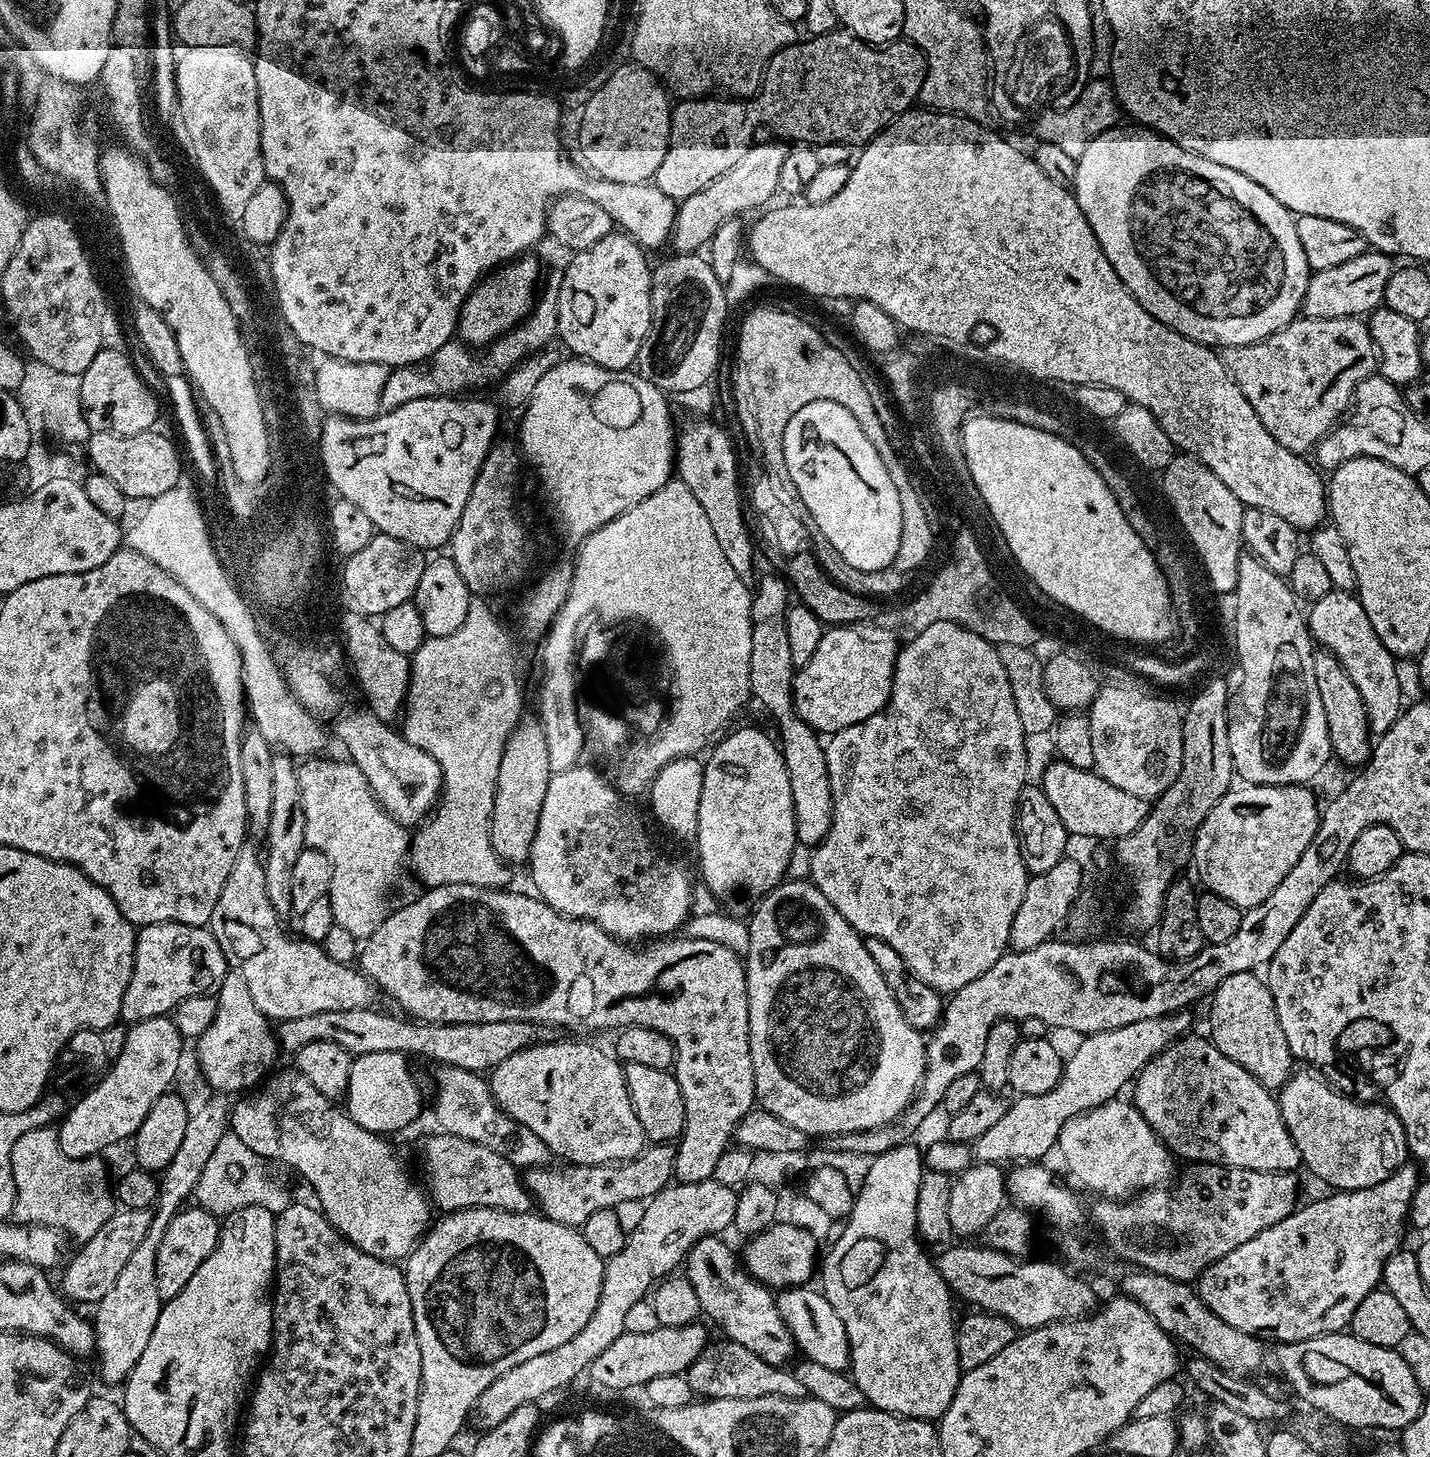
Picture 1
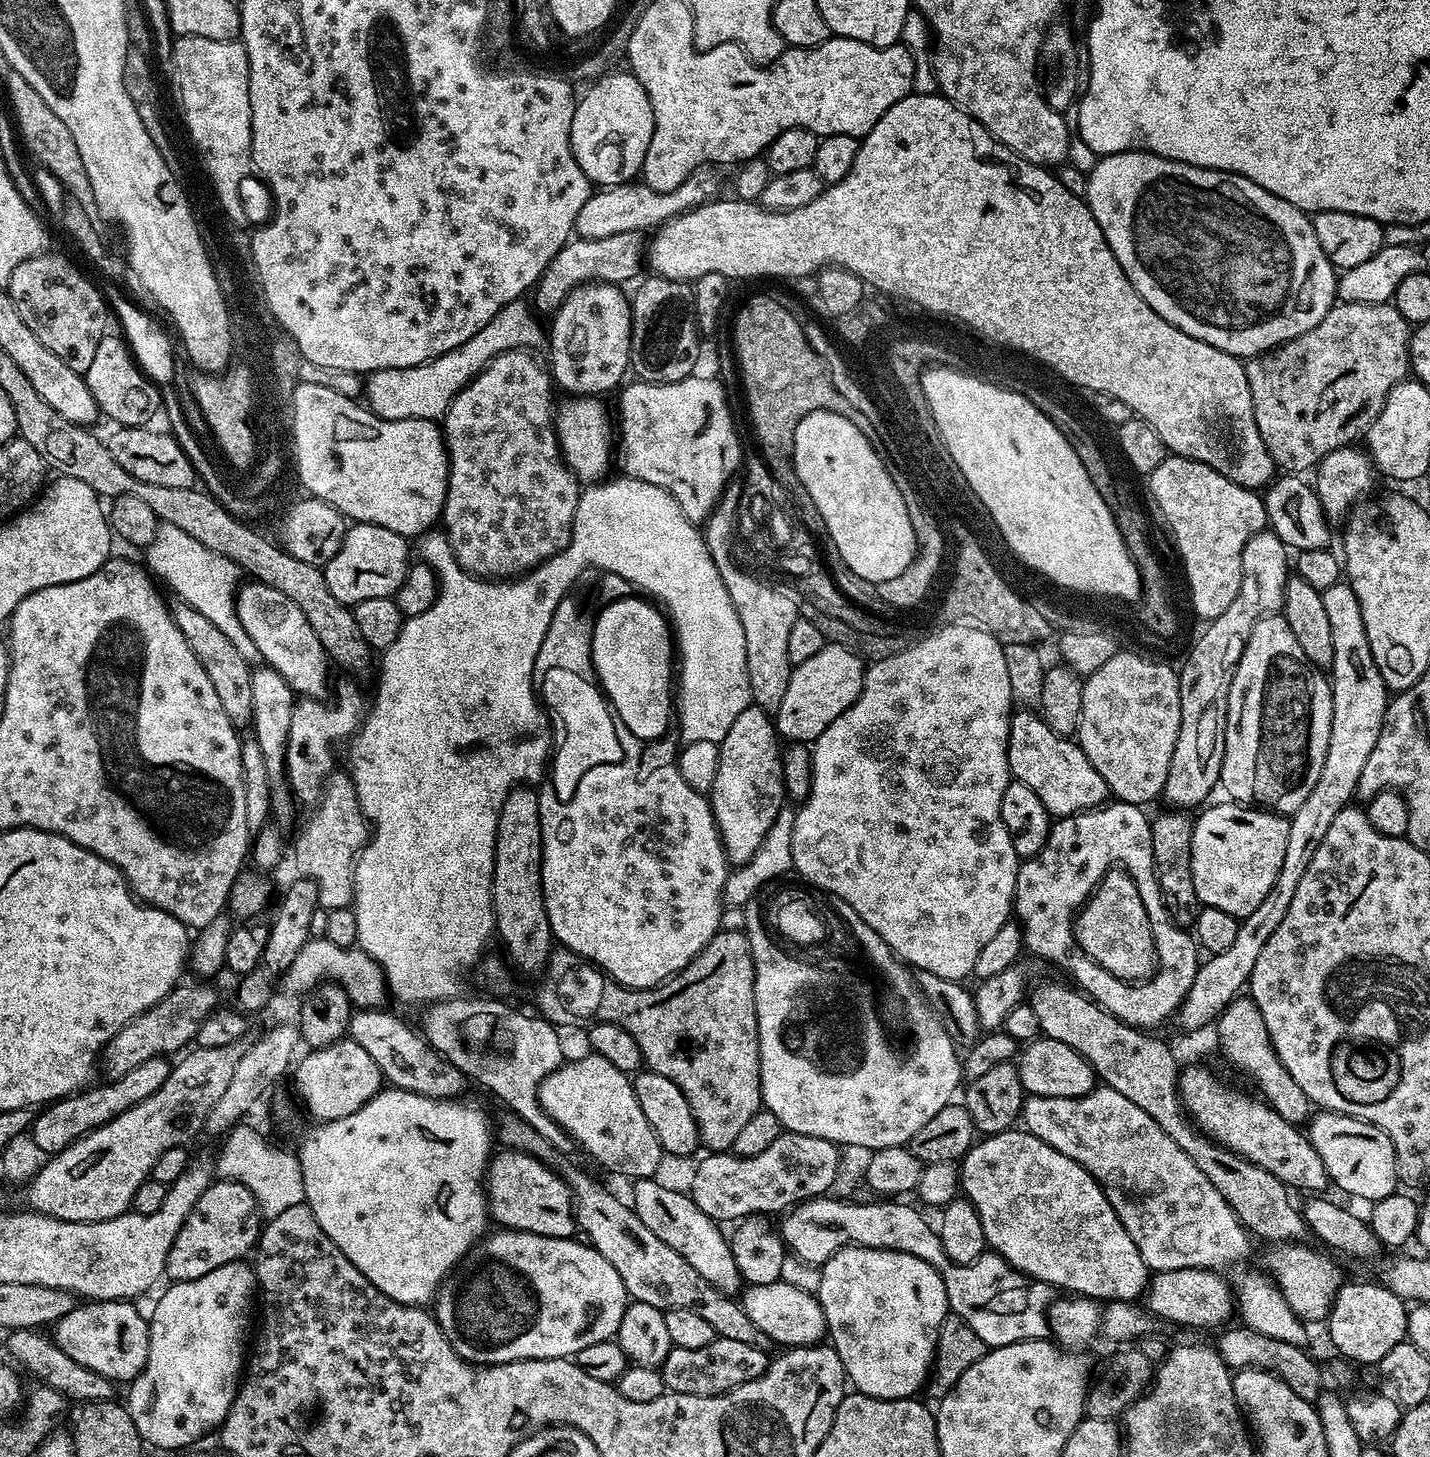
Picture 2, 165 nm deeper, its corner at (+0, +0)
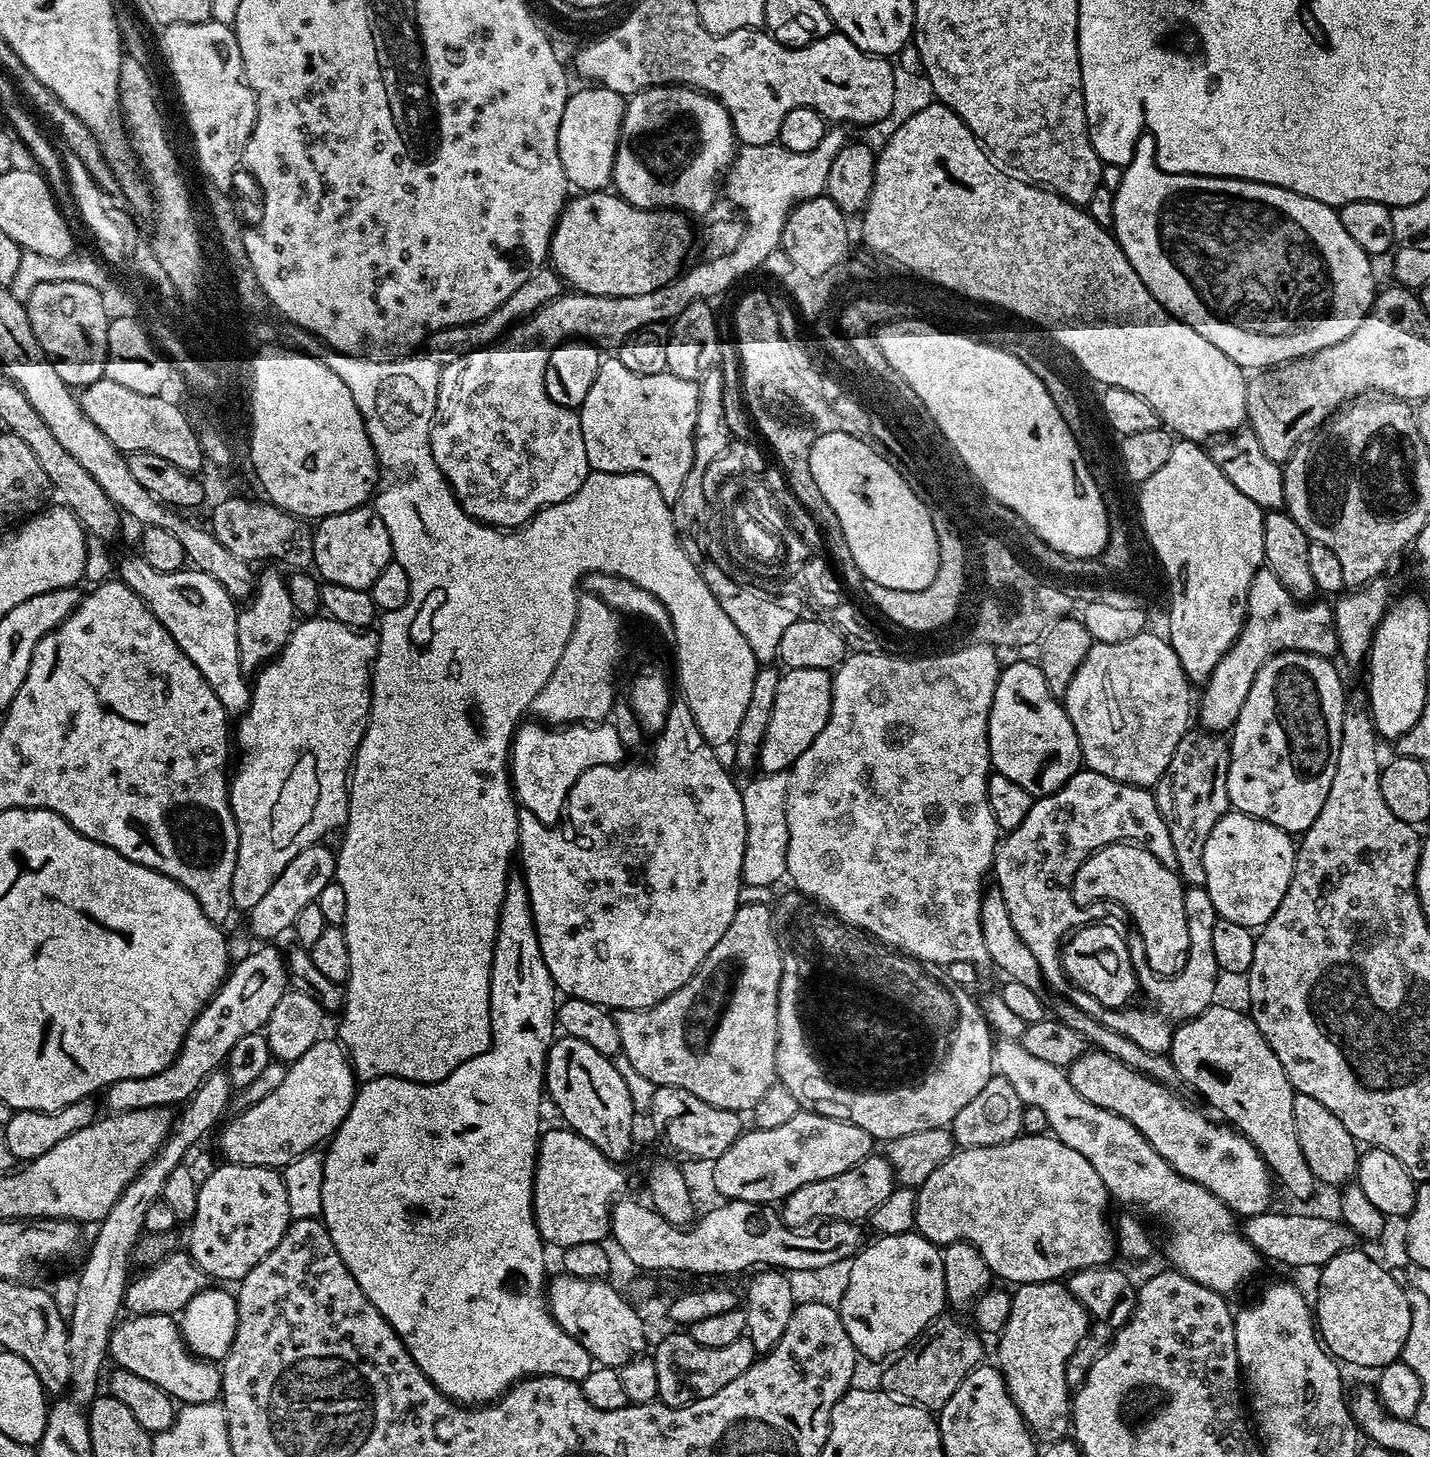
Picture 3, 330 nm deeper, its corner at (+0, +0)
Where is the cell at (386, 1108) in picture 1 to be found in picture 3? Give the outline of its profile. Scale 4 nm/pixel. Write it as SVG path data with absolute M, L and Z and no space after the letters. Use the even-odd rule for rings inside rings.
M316 1040L306 1054L287 1065L288 1073L278 1090L270 1090L257 1104L247 1105L241 1116L225 1126L220 1148L227 1163L280 1170L320 1143L323 1145L335 1133L356 1096L358 1077L352 1070L349 1053L332 1040Z

